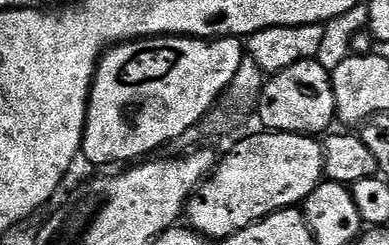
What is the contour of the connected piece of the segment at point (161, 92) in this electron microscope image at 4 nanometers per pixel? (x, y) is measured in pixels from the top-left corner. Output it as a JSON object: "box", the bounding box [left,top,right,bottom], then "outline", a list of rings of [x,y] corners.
{"box":[83,37,246,165],"outline":[[[147,37],[112,46],[102,56],[97,67],[97,73],[93,77],[93,90],[89,92],[89,110],[85,116],[83,157],[86,157],[93,165],[117,165],[120,161],[133,163],[138,159],[145,159],[156,154],[169,141],[178,138],[188,128],[195,127],[205,117],[205,114],[222,100],[226,89],[235,79],[235,73],[239,69],[240,61],[246,56],[246,46],[240,37]]]}

